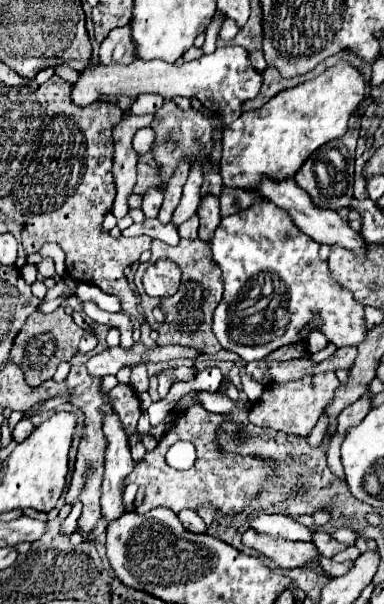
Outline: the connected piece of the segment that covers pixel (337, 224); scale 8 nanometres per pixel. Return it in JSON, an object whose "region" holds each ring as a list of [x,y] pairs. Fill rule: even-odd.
{"region":[[[264,179],[258,193],[262,193],[266,199],[270,199],[272,203],[276,203],[278,207],[286,209],[294,223],[300,227],[300,231],[304,231],[306,235],[310,235],[314,241],[318,243],[324,243],[324,245],[340,245],[344,249],[350,249],[354,255],[364,255],[366,253],[366,241],[364,237],[354,231],[336,211],[330,211],[330,209],[318,209],[314,207],[310,195],[306,195],[300,187],[296,187],[296,181],[294,179],[286,179],[286,181],[270,181],[270,179]]]}

